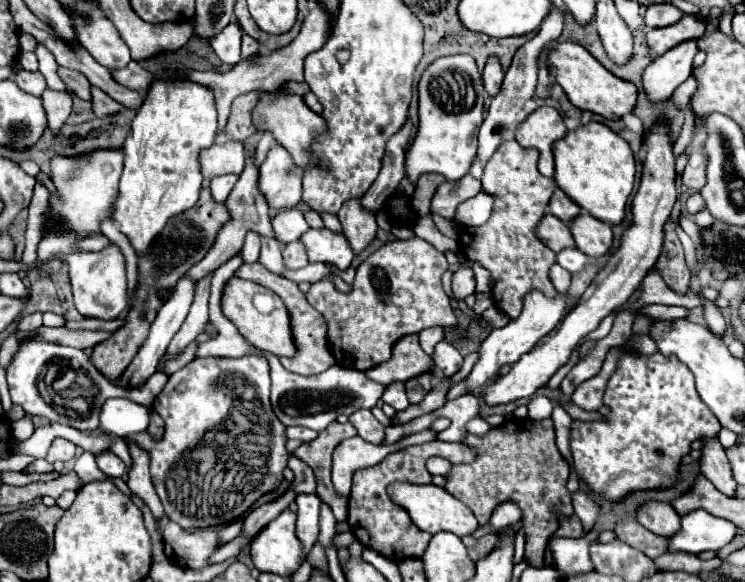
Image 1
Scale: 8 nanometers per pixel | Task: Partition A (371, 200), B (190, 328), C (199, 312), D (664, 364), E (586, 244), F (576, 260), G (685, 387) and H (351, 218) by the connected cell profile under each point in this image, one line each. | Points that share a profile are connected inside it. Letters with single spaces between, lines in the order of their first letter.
A
B C
D G
E
F
H

